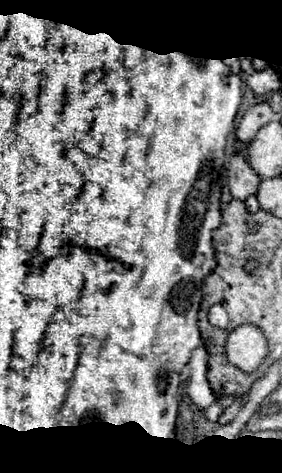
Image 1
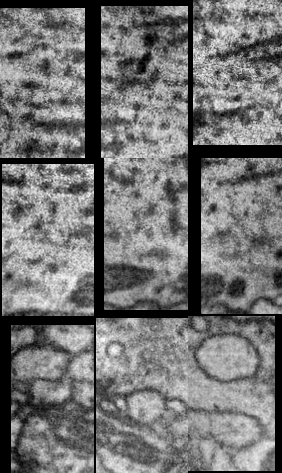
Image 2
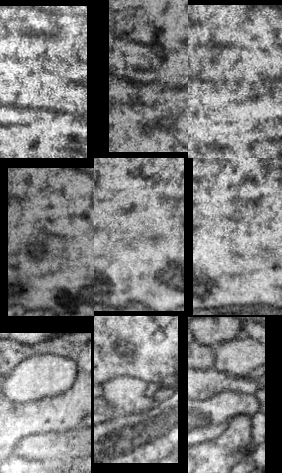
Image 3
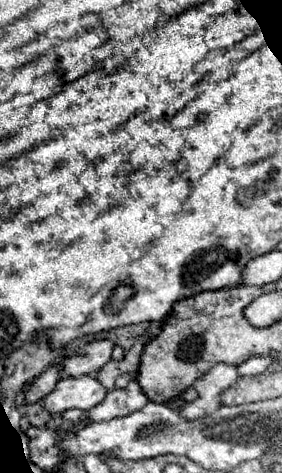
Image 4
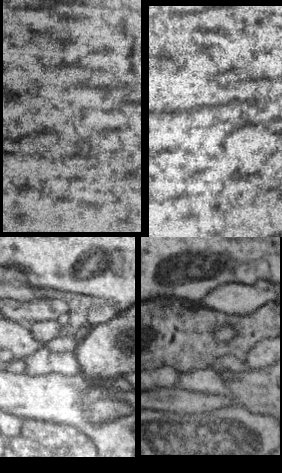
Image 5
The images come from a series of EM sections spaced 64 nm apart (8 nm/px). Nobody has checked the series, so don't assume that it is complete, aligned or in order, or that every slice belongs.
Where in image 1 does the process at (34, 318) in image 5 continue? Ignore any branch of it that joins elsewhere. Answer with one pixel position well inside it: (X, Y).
(243, 181)

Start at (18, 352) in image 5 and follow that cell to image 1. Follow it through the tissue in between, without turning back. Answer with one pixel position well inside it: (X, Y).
(269, 152)

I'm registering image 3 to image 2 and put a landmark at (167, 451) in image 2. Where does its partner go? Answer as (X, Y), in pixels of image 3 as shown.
(105, 438)

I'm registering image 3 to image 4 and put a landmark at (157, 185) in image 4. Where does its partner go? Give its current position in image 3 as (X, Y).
(101, 191)

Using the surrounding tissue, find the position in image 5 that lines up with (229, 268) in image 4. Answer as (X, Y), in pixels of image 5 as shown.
(208, 282)

